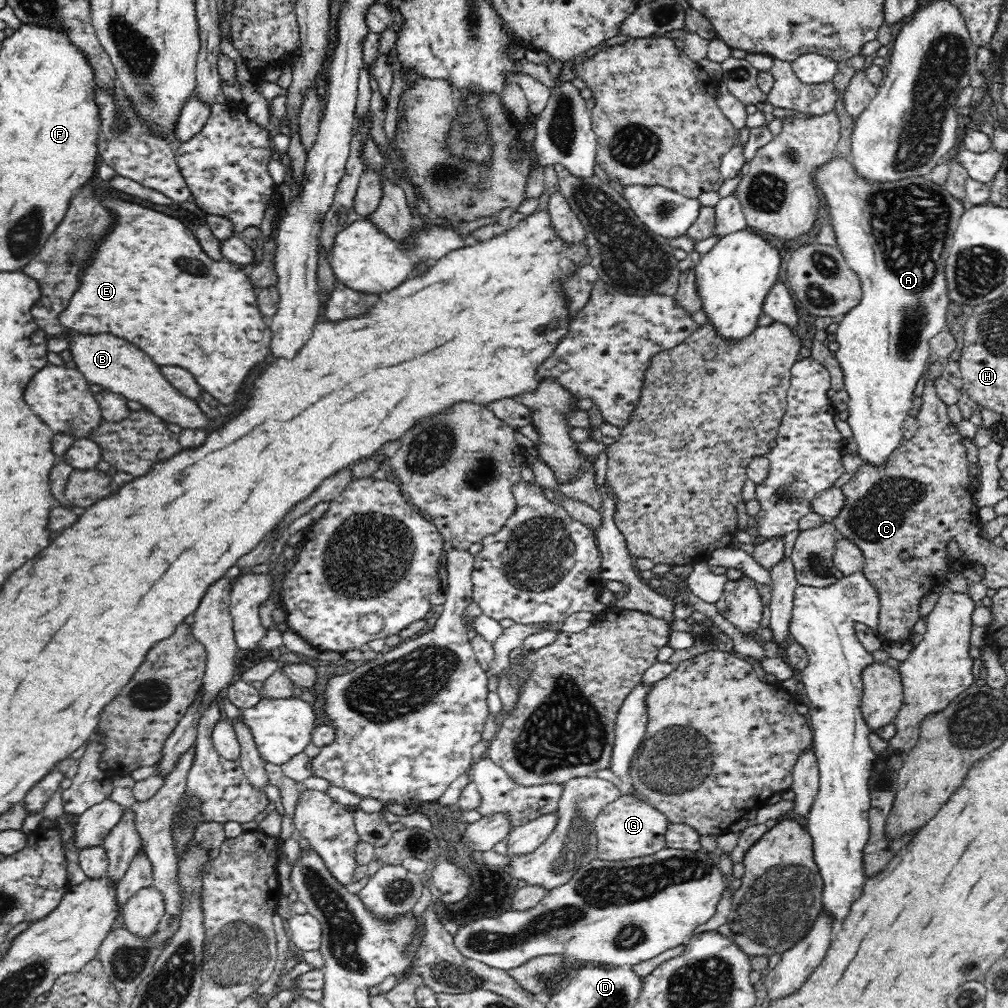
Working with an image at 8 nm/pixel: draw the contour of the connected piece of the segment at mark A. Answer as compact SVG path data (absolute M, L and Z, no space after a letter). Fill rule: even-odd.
M834 157L830 161L815 171L814 185L826 196L836 246L859 276L862 289L858 306L838 319L835 334L839 349L835 357L844 373L844 390L849 394L847 422L857 442L857 452L866 463L882 466L904 442L903 422L909 417L918 380L932 358L930 339L947 326L950 300L944 266L952 236L968 204L950 194L944 183L934 182L928 175L894 182L866 182L856 173L849 158Z

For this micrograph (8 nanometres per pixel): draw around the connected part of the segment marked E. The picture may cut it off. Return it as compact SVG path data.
M110 197L98 198L114 215L114 228L110 228L110 232L106 234L108 238L102 238L102 246L96 248L98 252L94 254L94 262L90 262L80 276L80 286L74 292L70 299L70 304L60 314L58 320L66 328L72 328L81 334L113 334L118 338L123 338L143 350L150 358L160 366L180 366L190 371L196 382L202 386L203 390L212 394L212 396L222 404L234 404L242 392L242 388L246 386L248 378L256 372L256 368L260 368L260 364L264 362L264 358L270 354L270 339L271 330L269 329L269 322L260 313L257 304L257 289L252 285L252 281L248 278L246 271L242 271L238 265L233 264L226 258L221 261L212 259L211 256L206 254L206 251L200 246L197 236L194 235L192 230L188 229L182 221L162 214L149 207L144 207L137 203L124 201L122 199L114 199Z

